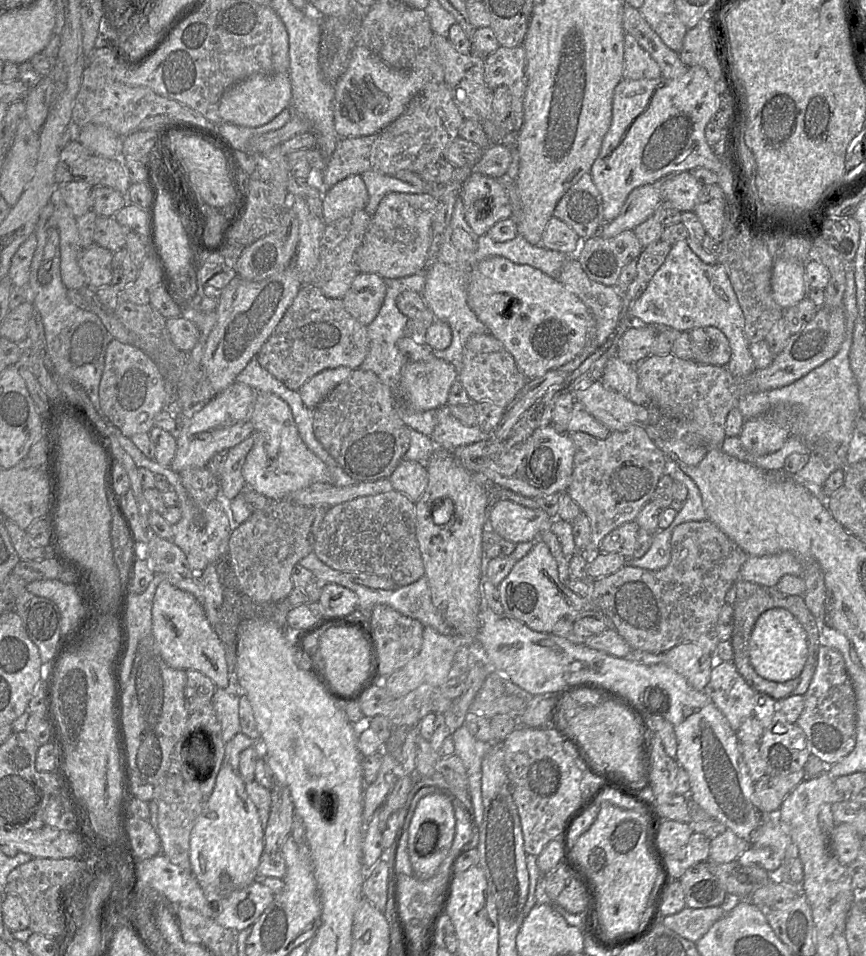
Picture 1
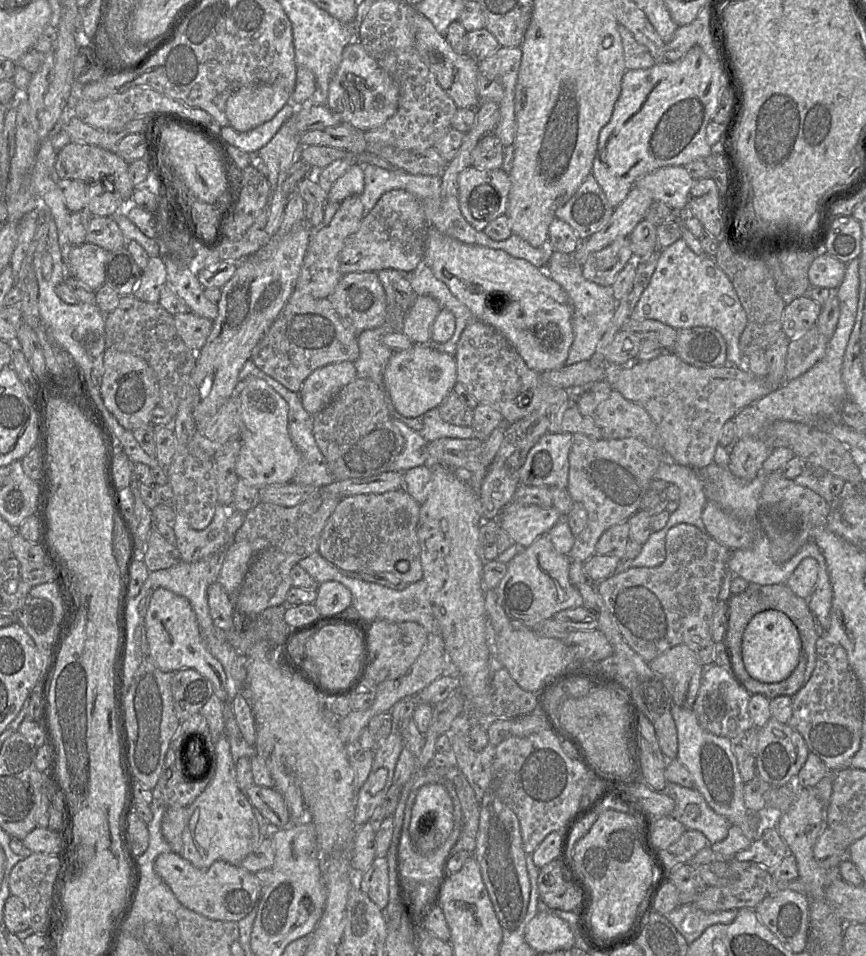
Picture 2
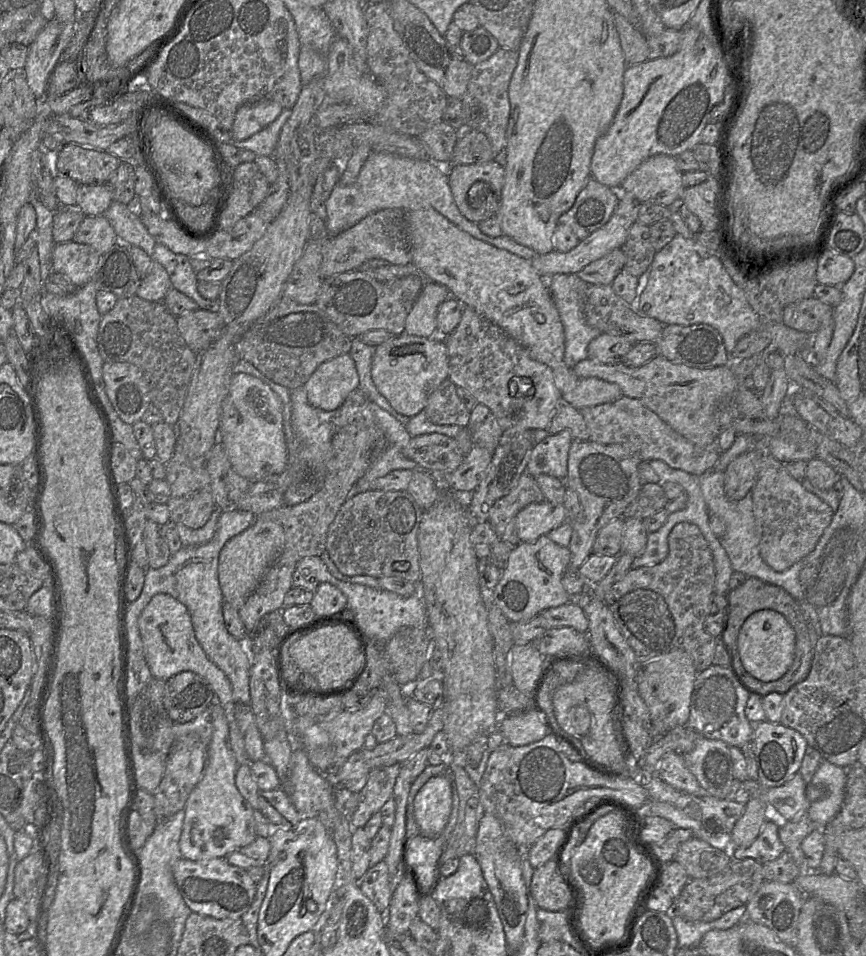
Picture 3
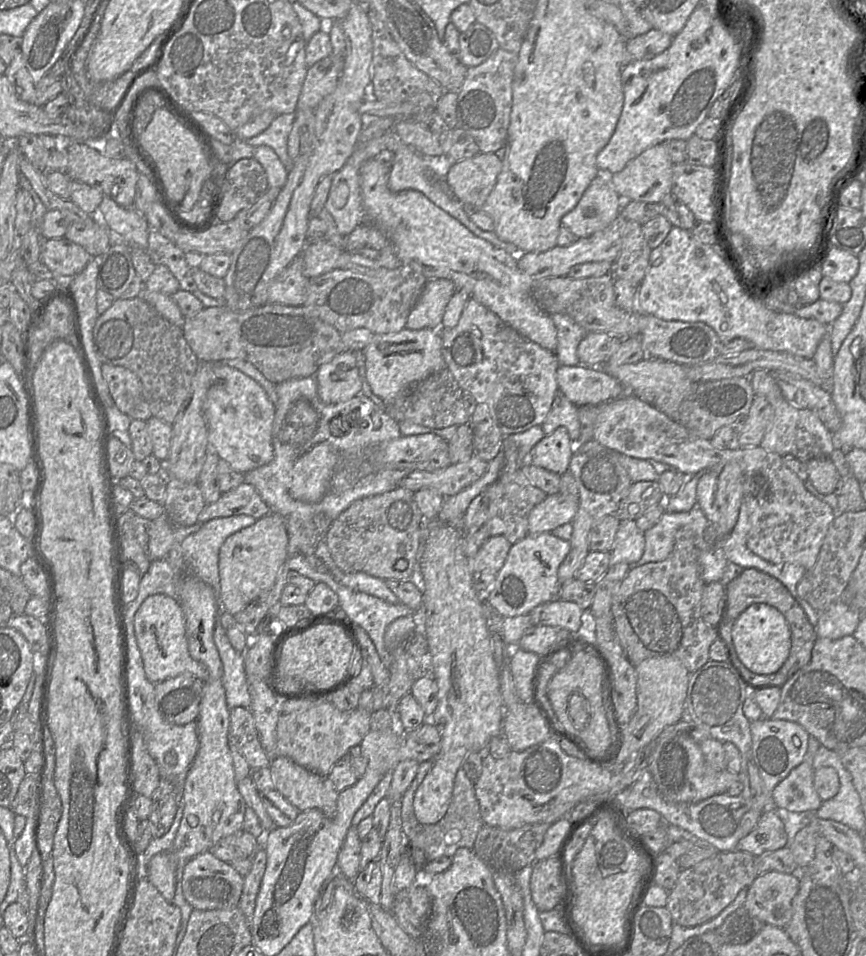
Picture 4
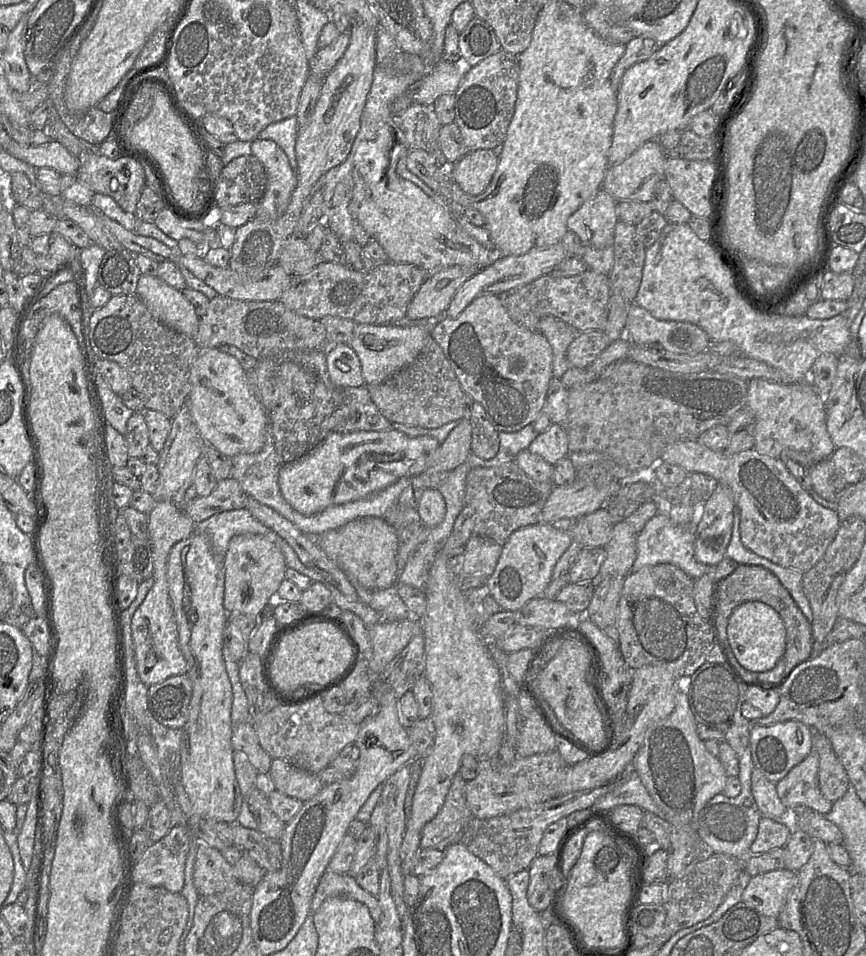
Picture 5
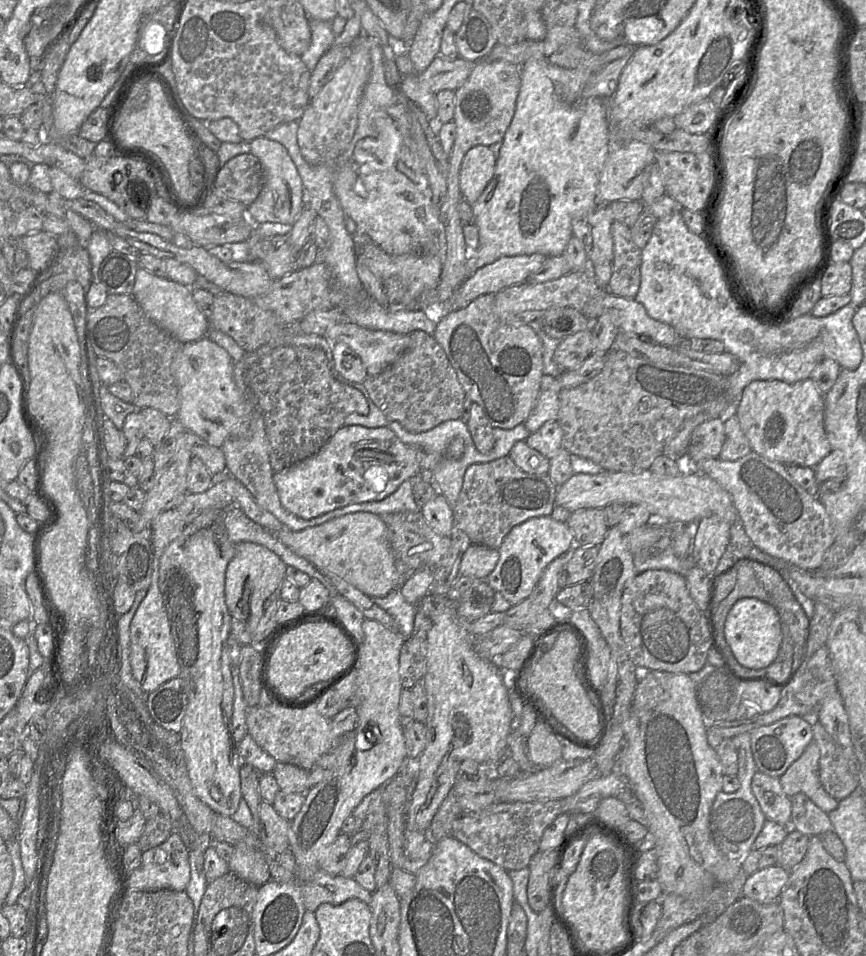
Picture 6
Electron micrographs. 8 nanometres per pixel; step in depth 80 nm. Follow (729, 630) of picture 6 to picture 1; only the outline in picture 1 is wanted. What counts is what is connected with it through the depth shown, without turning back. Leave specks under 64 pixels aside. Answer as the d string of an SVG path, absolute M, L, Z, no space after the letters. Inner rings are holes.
M785 608L762 613L751 633L749 657L755 672L774 682L786 682L802 673L808 658L807 634L799 621Z

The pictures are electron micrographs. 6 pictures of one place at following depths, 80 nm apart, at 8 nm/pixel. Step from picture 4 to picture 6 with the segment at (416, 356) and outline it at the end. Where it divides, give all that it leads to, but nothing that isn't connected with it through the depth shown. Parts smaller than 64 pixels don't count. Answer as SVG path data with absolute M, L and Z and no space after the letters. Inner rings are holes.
M350 321L328 328L323 337L348 345L361 358L368 375L381 373L410 346L409 334L370 330Z

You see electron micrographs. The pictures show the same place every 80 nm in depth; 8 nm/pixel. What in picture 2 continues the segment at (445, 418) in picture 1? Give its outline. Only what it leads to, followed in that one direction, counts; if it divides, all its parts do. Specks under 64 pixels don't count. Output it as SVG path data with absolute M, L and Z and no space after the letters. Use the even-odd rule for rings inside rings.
M432 408L423 415L423 427L418 432L427 442L440 438L475 438L474 430L471 426L457 426L445 422L439 414L438 408Z

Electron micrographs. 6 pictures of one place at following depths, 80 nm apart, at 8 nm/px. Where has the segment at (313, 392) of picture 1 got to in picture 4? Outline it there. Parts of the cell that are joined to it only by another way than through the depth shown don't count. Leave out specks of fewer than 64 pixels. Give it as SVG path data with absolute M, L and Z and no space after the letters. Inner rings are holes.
M352 350L323 363L315 374L319 399L325 404L344 402L361 393L362 381Z

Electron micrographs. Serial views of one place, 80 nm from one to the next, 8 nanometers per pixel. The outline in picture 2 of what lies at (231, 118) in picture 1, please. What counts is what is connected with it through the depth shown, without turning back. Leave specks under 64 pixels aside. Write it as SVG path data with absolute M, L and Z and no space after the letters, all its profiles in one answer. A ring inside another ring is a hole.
M254 84L235 91L226 102L230 126L238 132L250 131L271 120L291 95L279 86Z

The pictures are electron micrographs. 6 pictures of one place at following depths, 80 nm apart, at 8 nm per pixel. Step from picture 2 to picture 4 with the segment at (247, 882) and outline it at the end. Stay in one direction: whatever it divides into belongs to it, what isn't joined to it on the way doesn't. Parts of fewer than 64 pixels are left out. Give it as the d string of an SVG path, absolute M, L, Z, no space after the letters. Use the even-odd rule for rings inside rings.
M205 851L186 863L181 884L185 899L194 909L233 909L239 905L244 877L230 863L216 858L211 851Z

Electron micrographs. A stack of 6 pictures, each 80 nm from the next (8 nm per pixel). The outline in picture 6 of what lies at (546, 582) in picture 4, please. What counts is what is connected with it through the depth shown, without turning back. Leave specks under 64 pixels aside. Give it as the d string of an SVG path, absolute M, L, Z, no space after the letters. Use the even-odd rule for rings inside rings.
M551 516L530 518L514 526L505 536L498 548L499 560L486 581L511 605L519 604L532 594L544 569L574 546L574 535L567 523L557 521Z

